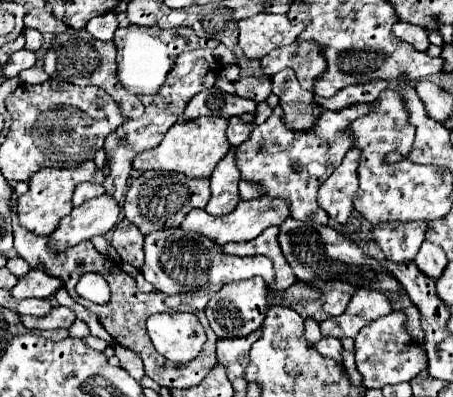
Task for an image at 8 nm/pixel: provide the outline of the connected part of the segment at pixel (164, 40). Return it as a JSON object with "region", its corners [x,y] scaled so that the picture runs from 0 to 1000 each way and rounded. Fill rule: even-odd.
{"region":[[[285,63],[276,73],[254,78],[254,118],[258,118],[258,194],[263,209],[298,234],[298,239],[342,239],[355,214],[364,209],[364,194],[373,174],[382,169],[382,154],[395,134],[439,123],[439,118],[479,118],[483,103],[470,98],[439,98],[417,68],[386,68],[386,73],[316,73],[311,63]]]}

